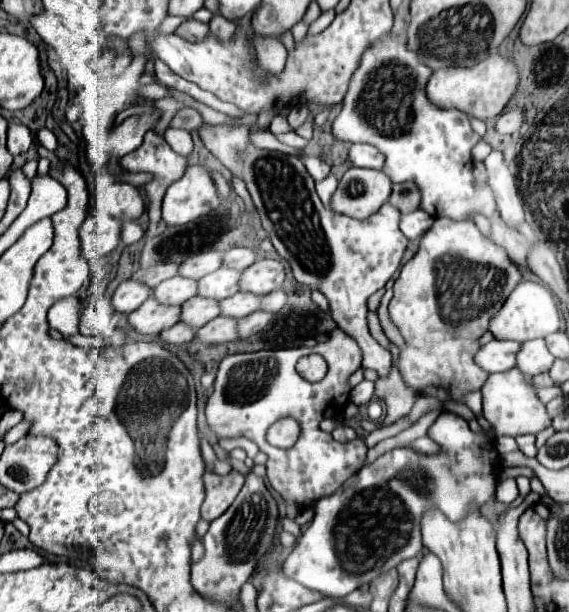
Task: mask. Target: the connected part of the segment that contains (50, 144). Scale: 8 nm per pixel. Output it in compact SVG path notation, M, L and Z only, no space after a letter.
M42 128L42 130L38 132L38 140L40 140L40 144L42 144L46 150L50 150L50 152L56 150L56 136L54 136L50 130Z

